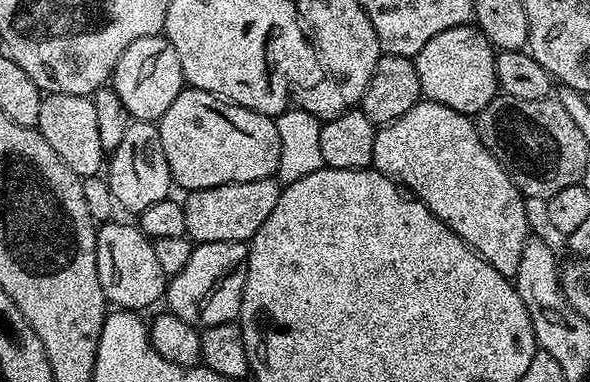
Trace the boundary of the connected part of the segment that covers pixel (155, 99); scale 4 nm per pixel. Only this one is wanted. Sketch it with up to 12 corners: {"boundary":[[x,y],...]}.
{"boundary":[[168,37],[130,42],[110,87],[133,121],[159,121],[186,87]]}

